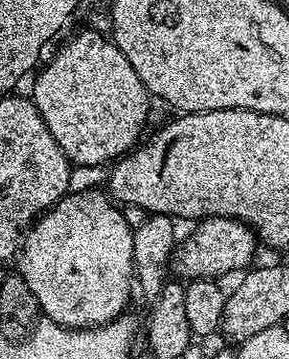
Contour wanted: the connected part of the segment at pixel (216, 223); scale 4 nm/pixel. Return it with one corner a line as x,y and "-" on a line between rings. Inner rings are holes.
207,216
191,228
194,229
191,230
190,237
183,244
181,241
176,252
178,272
186,276
187,281
223,278
229,272
241,273
255,263
254,251
260,248
260,241
254,235
254,229
243,220
233,220
227,216

